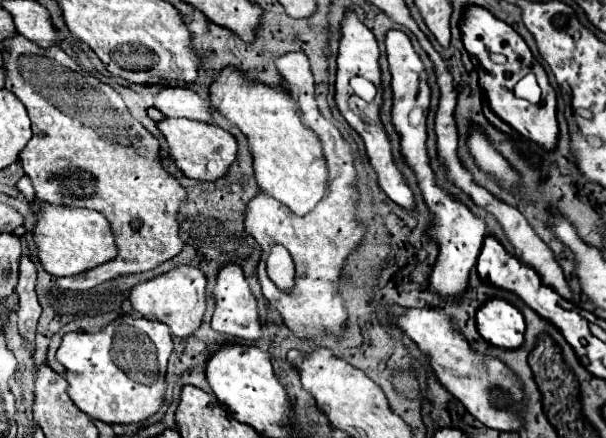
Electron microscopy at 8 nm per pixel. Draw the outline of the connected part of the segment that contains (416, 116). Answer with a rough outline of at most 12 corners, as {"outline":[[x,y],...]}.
{"outline":[[389,31],[393,125],[429,183],[427,69],[403,31]]}

